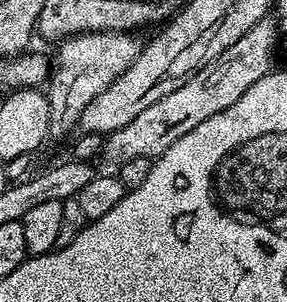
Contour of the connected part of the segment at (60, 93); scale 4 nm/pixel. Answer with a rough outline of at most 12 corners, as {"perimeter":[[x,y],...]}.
{"perimeter":[[131,32],[62,39],[45,93],[51,134],[143,51]]}

